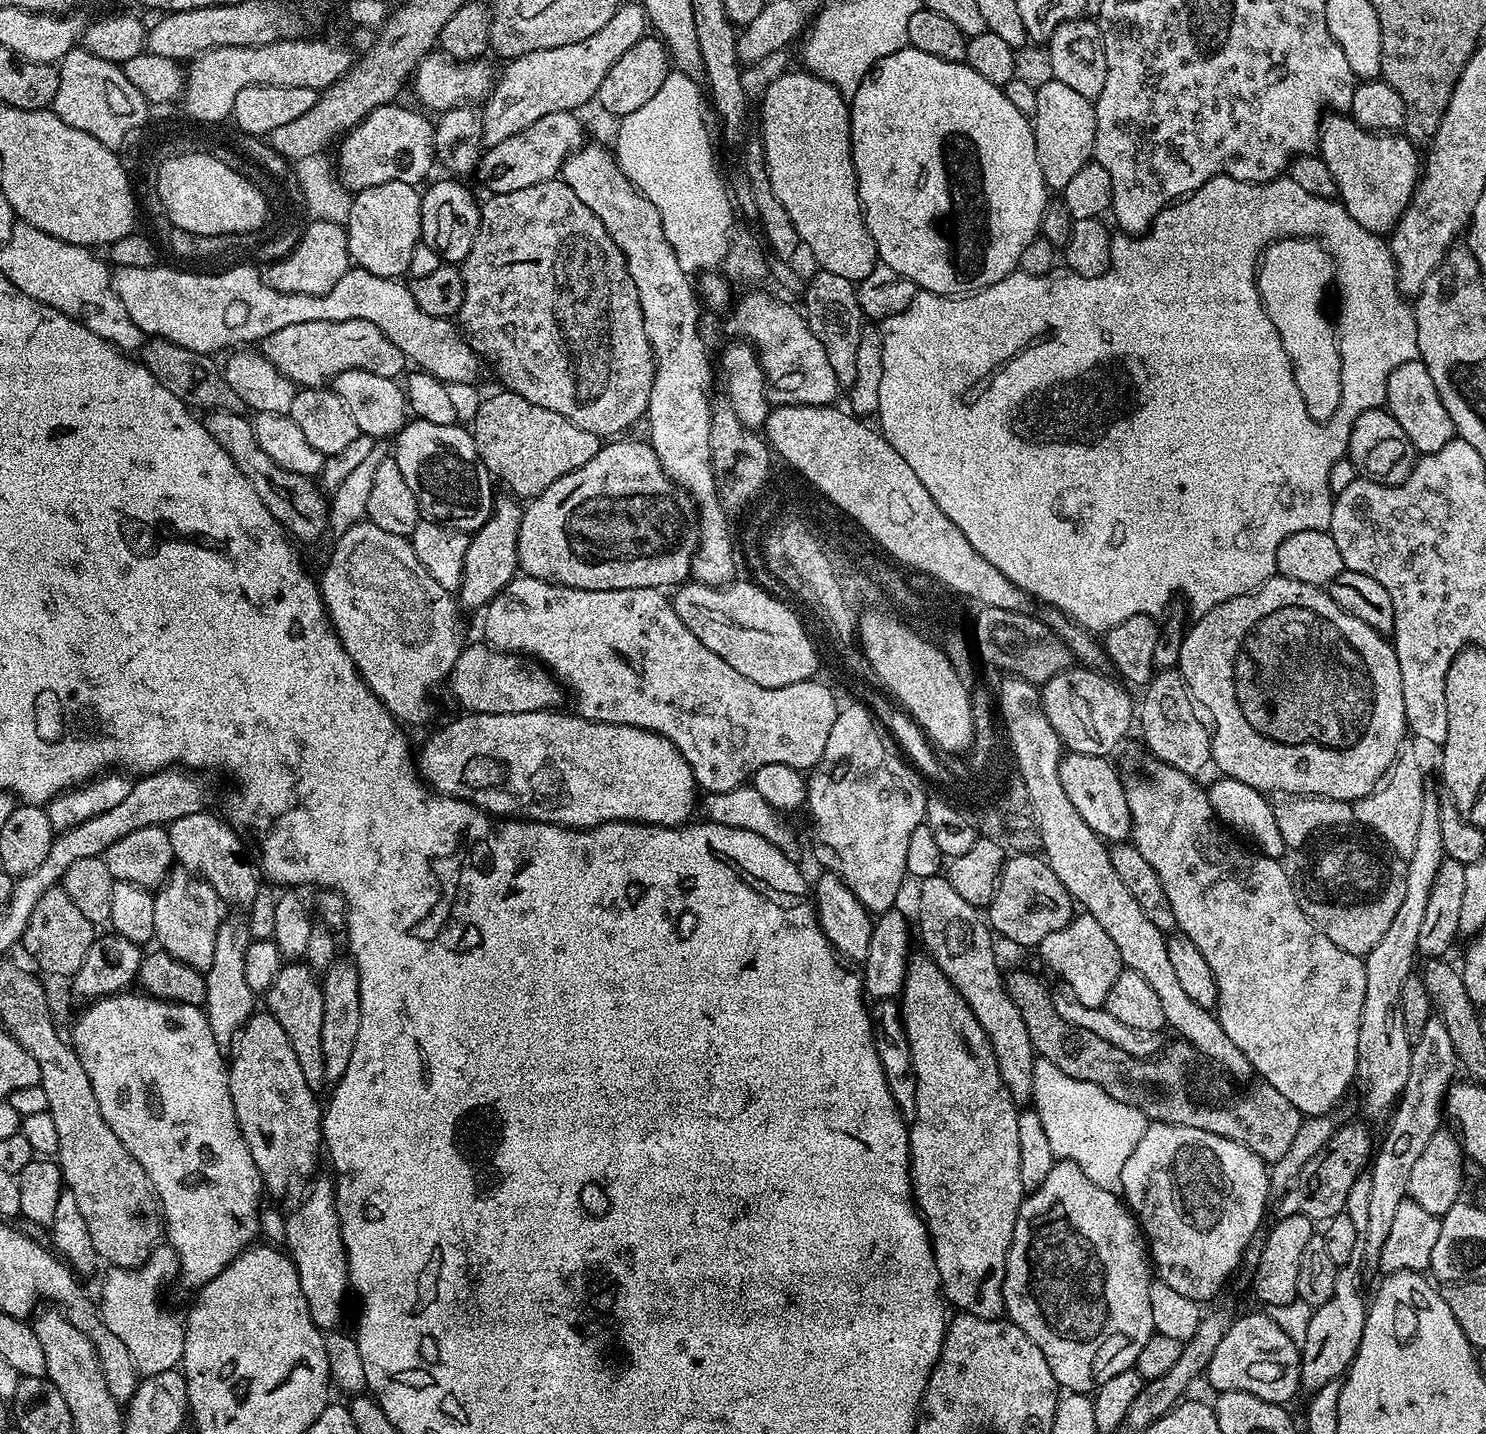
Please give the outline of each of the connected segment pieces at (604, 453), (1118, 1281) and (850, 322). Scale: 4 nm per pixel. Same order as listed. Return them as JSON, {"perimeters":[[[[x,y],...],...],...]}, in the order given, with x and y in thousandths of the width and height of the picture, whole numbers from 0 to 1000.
{"perimeters":[[[[415,305],[407,309],[394,325],[389,325],[384,331],[376,333],[365,345],[355,349],[350,361],[350,372],[347,374],[347,389],[349,396],[352,401],[359,402],[363,404],[367,404],[371,407],[378,407],[384,410],[392,411],[424,411],[425,410],[443,410],[445,411],[458,409],[466,401],[466,391],[468,388],[468,384],[471,380],[471,361],[470,355],[465,346],[457,340],[454,335],[447,329],[441,315],[439,313],[438,309],[431,307],[420,307],[423,305]]],[[[714,809],[709,812],[707,816],[707,819],[704,819],[704,821],[701,824],[699,828],[694,829],[690,833],[688,838],[686,840],[686,846],[685,849],[682,852],[682,861],[681,861],[681,865],[678,870],[678,877],[677,877],[677,886],[676,886],[676,914],[678,920],[680,921],[682,923],[684,923],[686,926],[690,930],[690,933],[693,933],[693,936],[696,936],[696,939],[699,939],[699,941],[701,941],[701,947],[704,947],[704,950],[707,953],[707,955],[709,958],[711,966],[714,969],[719,971],[729,971],[730,972],[737,971],[738,968],[742,967],[742,964],[746,963],[747,961],[750,961],[750,958],[755,958],[760,953],[762,953],[764,950],[764,948],[769,944],[769,940],[771,939],[771,936],[777,930],[775,925],[775,920],[774,919],[774,897],[777,892],[777,884],[774,881],[774,874],[772,867],[770,864],[770,860],[766,853],[765,849],[760,844],[758,839],[751,831],[747,830],[742,830],[742,827],[739,827],[736,824],[734,824],[734,821],[731,821],[731,819],[728,819],[728,816],[724,812],[721,812],[719,809]]],[[[551,188],[543,196],[540,204],[544,229],[548,233],[550,238],[553,238],[553,244],[556,244],[556,250],[559,250],[563,268],[568,272],[573,271],[577,261],[577,238],[583,228],[583,221],[579,215],[576,202],[574,196]]]]}

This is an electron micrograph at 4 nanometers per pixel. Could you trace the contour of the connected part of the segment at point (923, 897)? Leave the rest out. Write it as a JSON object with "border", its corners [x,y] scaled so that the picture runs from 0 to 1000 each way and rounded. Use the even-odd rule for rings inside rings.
{"border":[[[636,610],[623,612],[618,619],[616,647],[622,660],[621,662],[645,690],[659,714],[664,718],[675,757],[684,772],[690,772],[694,768],[697,731],[693,727],[692,718],[690,718],[687,705],[680,696],[675,679],[673,679],[669,660],[670,656],[667,646],[659,634],[645,626]]]}

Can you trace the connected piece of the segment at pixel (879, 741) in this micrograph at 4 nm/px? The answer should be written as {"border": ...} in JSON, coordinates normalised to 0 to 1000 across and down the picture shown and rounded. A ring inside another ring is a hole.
{"border":[[[581,490],[566,493],[559,508],[559,515],[553,529],[543,542],[544,560],[542,566],[546,568],[546,580],[549,582],[549,600],[555,607],[566,611],[585,637],[600,636],[604,632],[606,616],[611,611],[610,592],[612,582],[622,574],[625,556],[619,547],[620,541],[601,520],[592,505]]]}

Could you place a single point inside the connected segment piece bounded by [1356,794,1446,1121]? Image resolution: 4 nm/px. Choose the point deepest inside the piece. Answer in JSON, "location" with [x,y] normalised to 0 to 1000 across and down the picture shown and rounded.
{"location":[931,742]}

